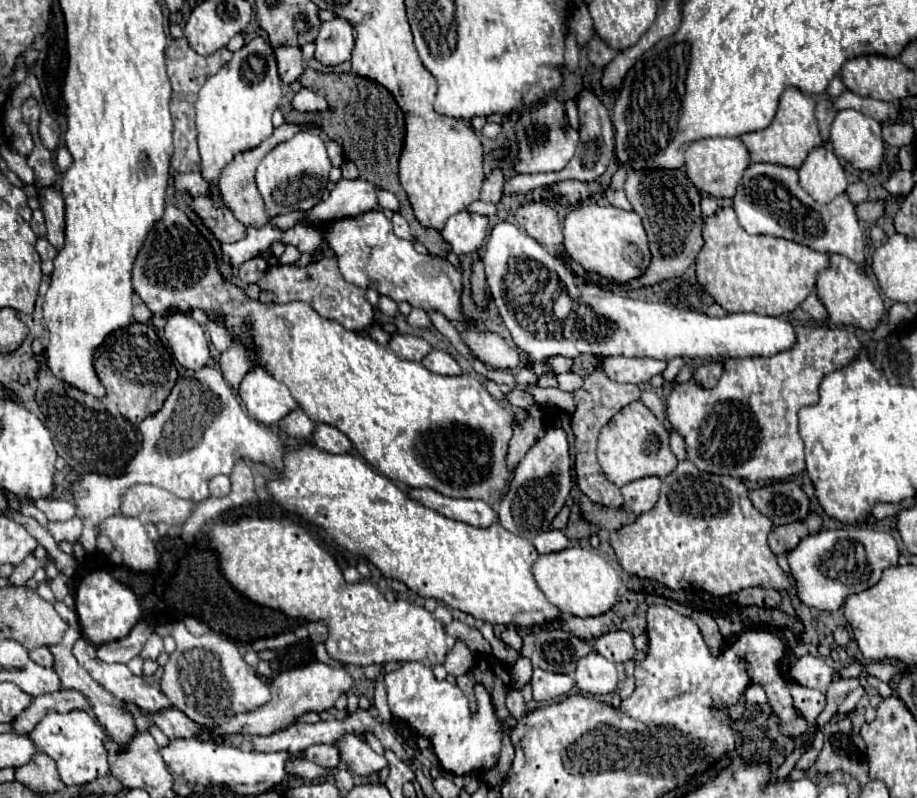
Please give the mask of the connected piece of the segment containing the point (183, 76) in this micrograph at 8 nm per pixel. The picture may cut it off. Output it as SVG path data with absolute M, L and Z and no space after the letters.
M172 39L170 45L166 47L166 67L168 67L168 79L172 83L172 101L170 101L170 113L174 121L174 155L172 155L172 167L178 173L188 173L192 171L192 165L200 165L200 153L196 147L196 127L194 127L194 103L198 99L198 91L206 83L208 77L220 71L220 65L224 67L232 59L232 53L224 47L216 51L214 55L202 57L198 55L188 41L182 39Z

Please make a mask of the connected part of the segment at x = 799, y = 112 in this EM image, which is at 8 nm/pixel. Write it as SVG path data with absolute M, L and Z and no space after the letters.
M788 87L780 97L780 107L770 127L766 127L764 131L746 133L740 137L742 143L750 151L750 159L760 161L760 163L776 163L776 165L798 169L806 161L806 155L812 149L822 145L818 121L814 117L814 107L816 107L816 101L810 95L804 95L796 87Z

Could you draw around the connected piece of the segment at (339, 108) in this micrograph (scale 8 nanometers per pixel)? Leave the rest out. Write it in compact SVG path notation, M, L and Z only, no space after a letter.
M304 69L304 73L300 75L300 83L316 93L324 93L328 105L330 105L330 127L324 129L324 133L332 139L342 141L346 159L352 161L360 173L362 179L370 181L370 183L378 183L378 187L392 191L398 201L400 201L400 215L404 215L406 219L410 219L410 227L412 227L412 235L428 249L430 255L434 257L448 257L450 251L450 243L446 243L436 229L424 229L416 217L412 217L412 207L408 203L408 197L398 181L398 159L402 153L402 145L404 145L404 113L398 107L398 103L394 101L394 97L390 95L390 91L386 91L382 85L378 85L376 81L358 77L354 73L318 73L314 69Z

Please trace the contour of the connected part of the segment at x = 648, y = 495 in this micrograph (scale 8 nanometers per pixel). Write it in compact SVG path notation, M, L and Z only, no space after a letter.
M658 477L636 479L636 481L622 487L624 507L634 511L636 515L646 513L656 505L658 493L660 493L660 479Z

